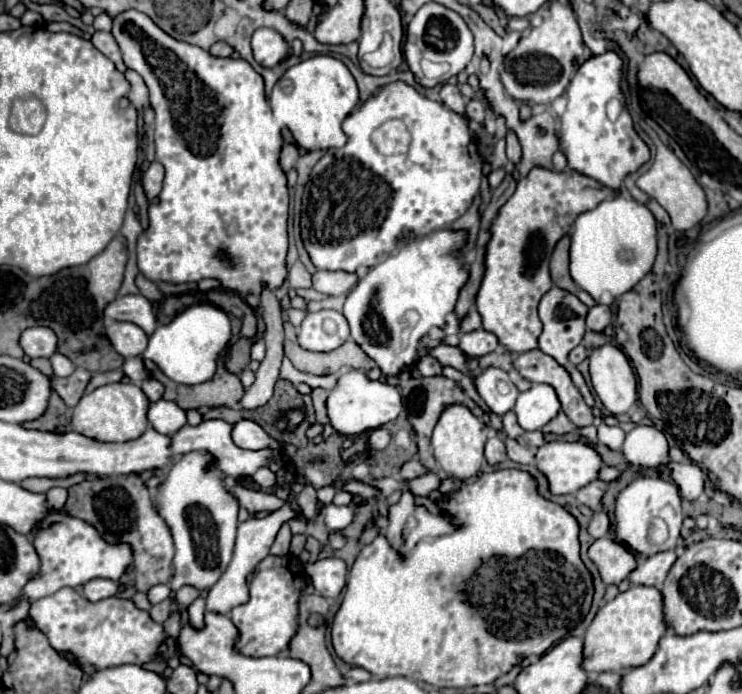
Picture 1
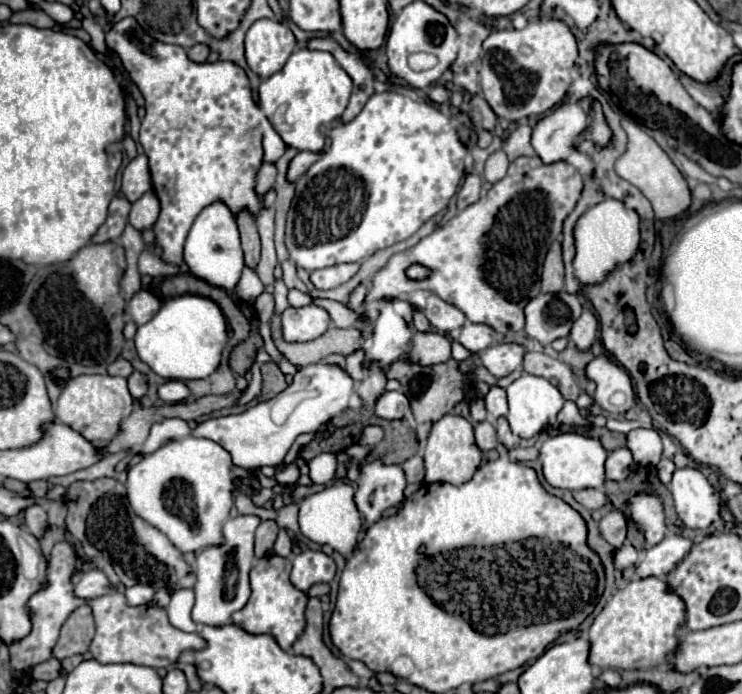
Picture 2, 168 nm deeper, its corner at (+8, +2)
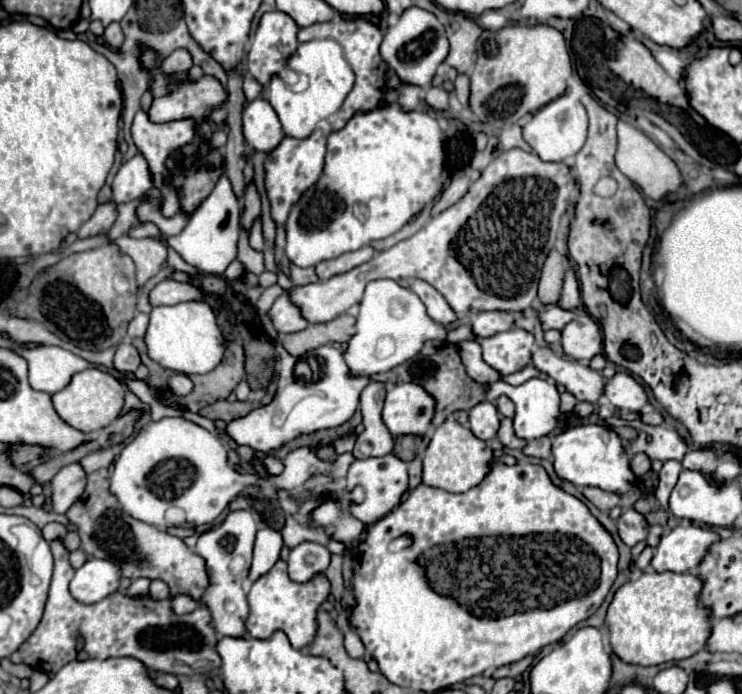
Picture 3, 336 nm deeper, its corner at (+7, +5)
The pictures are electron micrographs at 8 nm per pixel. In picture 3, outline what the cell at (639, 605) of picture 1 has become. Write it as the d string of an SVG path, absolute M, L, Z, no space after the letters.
M647 570L641 578L623 584L607 610L611 650L627 664L657 666L697 654L709 638L709 610L701 608L697 594L701 580L695 574Z

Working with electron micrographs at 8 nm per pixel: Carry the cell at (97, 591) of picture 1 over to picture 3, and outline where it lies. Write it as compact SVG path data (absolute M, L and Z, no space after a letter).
M91 558L73 576L69 590L83 604L93 604L113 594L119 586L119 568L109 560Z

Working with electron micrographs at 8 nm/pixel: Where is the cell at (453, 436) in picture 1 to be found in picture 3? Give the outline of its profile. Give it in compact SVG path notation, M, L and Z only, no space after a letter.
M449 418L439 428L435 428L433 438L423 454L423 484L443 488L447 492L467 492L469 488L477 486L489 472L491 458L493 452L485 442L481 442L469 428Z

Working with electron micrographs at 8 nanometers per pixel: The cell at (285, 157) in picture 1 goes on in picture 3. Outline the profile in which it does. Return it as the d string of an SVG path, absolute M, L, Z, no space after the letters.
M251 182L251 184L247 186L247 192L245 192L245 212L243 212L243 216L241 216L241 224L243 224L245 228L251 228L253 220L259 216L259 212L261 212L261 196L259 196L259 192L257 192L255 182Z

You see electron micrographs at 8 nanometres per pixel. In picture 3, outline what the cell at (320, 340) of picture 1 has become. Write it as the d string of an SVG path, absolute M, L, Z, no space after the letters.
M281 294L275 304L269 310L273 324L277 328L279 334L293 334L293 332L301 332L309 326L309 322L305 320L305 316L301 316L301 310L289 300L289 294Z

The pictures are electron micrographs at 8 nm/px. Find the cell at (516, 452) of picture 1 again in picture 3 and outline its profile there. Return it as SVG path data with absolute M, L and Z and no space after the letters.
M547 436L539 438L539 440L531 440L525 448L523 448L525 456L535 456L535 458L551 458L551 442Z

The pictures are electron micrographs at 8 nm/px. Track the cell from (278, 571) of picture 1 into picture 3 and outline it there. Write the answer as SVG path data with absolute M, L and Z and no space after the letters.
M279 560L267 574L255 580L249 590L251 612L249 618L245 620L247 634L253 638L269 638L275 630L283 630L291 646L303 650L311 644L315 636L317 608L327 600L327 596L329 596L329 580L323 574L315 576L305 584L297 584L287 576L287 562Z

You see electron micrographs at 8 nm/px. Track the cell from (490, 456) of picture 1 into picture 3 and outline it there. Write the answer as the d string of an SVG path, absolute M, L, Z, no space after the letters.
M481 402L469 412L471 432L481 440L493 440L497 436L499 422L501 422L501 416L499 416L495 404L491 404L491 402Z

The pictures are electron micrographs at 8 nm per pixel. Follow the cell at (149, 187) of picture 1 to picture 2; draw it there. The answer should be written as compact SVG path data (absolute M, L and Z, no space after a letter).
M138 155L128 163L128 167L122 173L122 193L130 203L134 203L150 189L152 189L152 181L148 169L148 157Z

